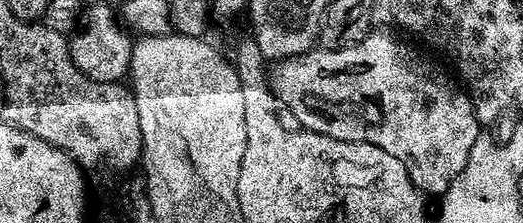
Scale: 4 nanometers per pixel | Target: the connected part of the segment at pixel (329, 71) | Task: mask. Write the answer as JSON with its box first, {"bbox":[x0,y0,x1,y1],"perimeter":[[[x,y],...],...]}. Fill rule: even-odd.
{"bbox":[269,31,481,195],"perimeter":[[[372,31],[353,47],[315,47],[301,57],[285,57],[269,73],[271,92],[282,107],[297,115],[306,132],[329,135],[342,141],[373,143],[381,147],[381,151],[397,155],[424,195],[446,193],[453,179],[461,175],[465,163],[469,163],[469,151],[473,151],[473,143],[477,143],[481,136],[474,101],[452,81],[442,77],[425,58],[419,57],[417,50],[407,50],[401,42],[394,41],[387,31]]]}

